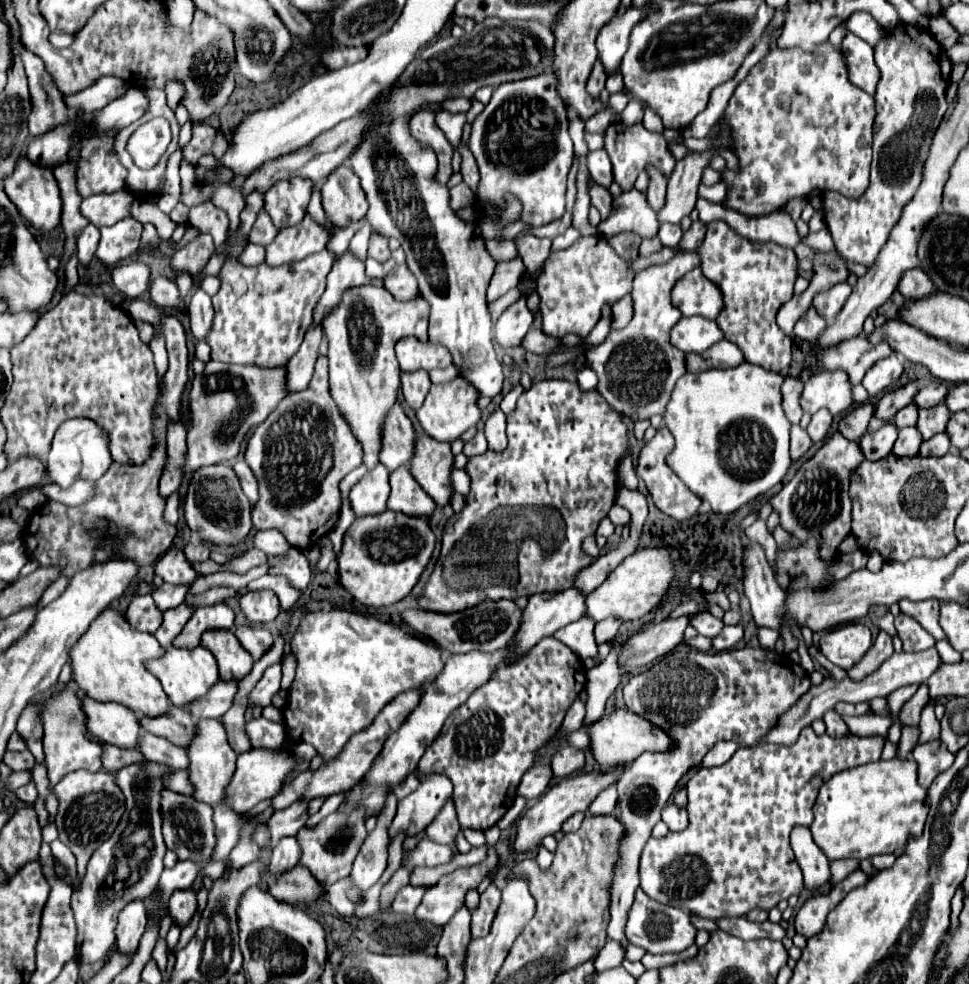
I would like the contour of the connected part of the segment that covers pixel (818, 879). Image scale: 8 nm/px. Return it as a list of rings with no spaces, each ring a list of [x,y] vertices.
[[[794,828],[790,834],[790,846],[802,868],[804,888],[818,890],[822,886],[828,886],[832,880],[830,860],[824,856],[824,852],[820,852],[820,848],[816,848],[816,842],[812,840],[810,830]]]

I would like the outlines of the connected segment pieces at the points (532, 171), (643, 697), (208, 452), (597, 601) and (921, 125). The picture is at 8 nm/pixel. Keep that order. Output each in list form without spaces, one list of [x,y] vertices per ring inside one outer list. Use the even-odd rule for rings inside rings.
[[[550,72],[500,84],[494,88],[490,104],[472,124],[470,150],[480,170],[476,198],[500,202],[506,192],[514,194],[522,200],[522,220],[530,226],[544,226],[564,216],[566,178],[574,164],[566,108],[556,84],[558,80]]]
[[[674,648],[668,656],[660,658],[652,668],[632,676],[624,686],[624,702],[626,708],[634,714],[646,718],[660,730],[664,730],[676,744],[666,752],[644,752],[640,754],[620,778],[618,788],[618,804],[616,816],[626,826],[628,834],[620,844],[620,862],[616,864],[616,884],[612,886],[612,904],[610,904],[610,924],[608,924],[608,938],[618,942],[626,948],[628,940],[624,936],[624,924],[628,918],[628,908],[632,904],[634,892],[638,888],[638,860],[642,848],[660,820],[660,812],[664,810],[666,802],[670,800],[678,780],[692,768],[700,768],[702,758],[718,740],[736,740],[740,746],[754,746],[768,730],[776,724],[776,720],[810,688],[808,674],[802,670],[800,664],[794,664],[786,654],[778,654],[776,650],[764,648],[740,648],[740,650],[726,650],[726,652],[700,652],[694,648]]]
[[[208,362],[202,374],[196,374],[188,392],[188,436],[186,460],[180,466],[184,476],[196,468],[232,460],[240,454],[240,444],[250,430],[262,424],[278,402],[288,394],[286,366],[258,368]]]
[[[640,548],[628,556],[602,586],[586,596],[586,616],[592,616],[596,622],[616,616],[620,620],[640,620],[652,612],[668,594],[674,580],[674,566],[668,548]]]
[[[904,24],[900,32],[886,32],[874,48],[874,58],[882,78],[874,96],[876,122],[870,186],[860,198],[848,198],[838,192],[822,194],[824,216],[836,252],[840,252],[848,262],[856,262],[866,268],[876,262],[884,242],[900,220],[904,206],[912,200],[922,182],[932,136],[948,110],[944,92],[952,70],[950,58],[942,56],[942,46],[928,32],[908,24]]]

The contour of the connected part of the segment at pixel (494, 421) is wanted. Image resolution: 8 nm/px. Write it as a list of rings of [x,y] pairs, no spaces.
[[[496,410],[484,422],[484,434],[488,438],[490,450],[504,450],[506,448],[506,416],[502,410]]]

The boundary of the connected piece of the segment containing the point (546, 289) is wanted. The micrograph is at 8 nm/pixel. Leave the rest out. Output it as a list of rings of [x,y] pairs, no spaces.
[[[598,234],[580,236],[570,248],[550,254],[544,272],[536,280],[544,334],[554,338],[564,338],[566,334],[586,338],[600,320],[602,306],[614,304],[624,294],[630,294],[632,278],[634,274],[628,270],[628,260],[620,260]]]

